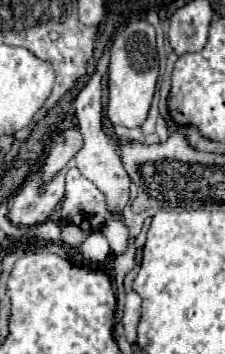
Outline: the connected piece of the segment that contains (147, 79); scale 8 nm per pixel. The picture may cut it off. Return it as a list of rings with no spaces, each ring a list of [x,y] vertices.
[[[139,19],[129,23],[123,33],[115,39],[109,51],[109,103],[107,117],[113,125],[123,127],[141,127],[147,119],[151,99],[157,83],[157,49],[155,49],[155,29],[151,23]]]

